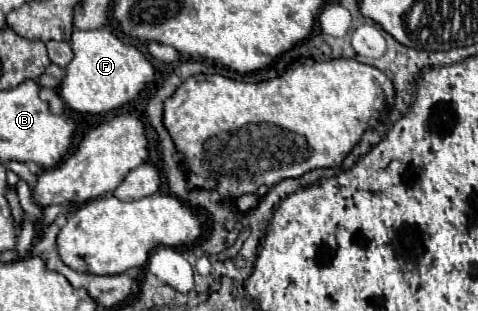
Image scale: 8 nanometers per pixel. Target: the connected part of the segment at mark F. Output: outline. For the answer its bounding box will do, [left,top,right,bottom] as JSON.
[60,28,154,114]

